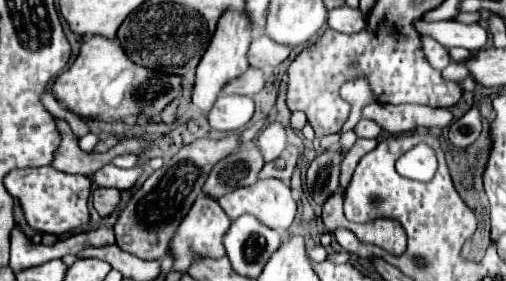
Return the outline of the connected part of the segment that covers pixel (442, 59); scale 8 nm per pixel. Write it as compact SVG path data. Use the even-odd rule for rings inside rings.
M432 37L422 39L422 51L426 53L426 61L430 61L430 65L434 65L434 69L444 69L450 63L446 47L442 47Z

